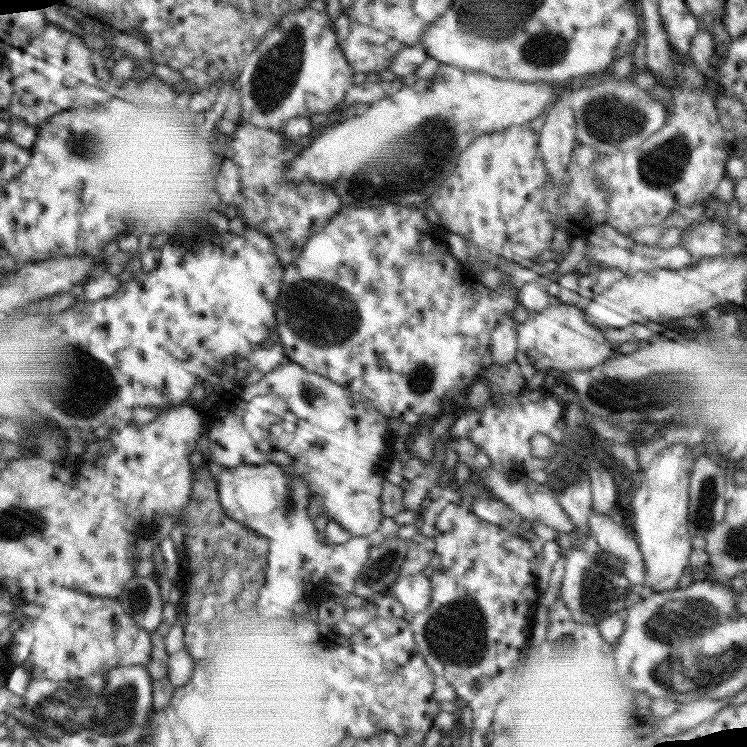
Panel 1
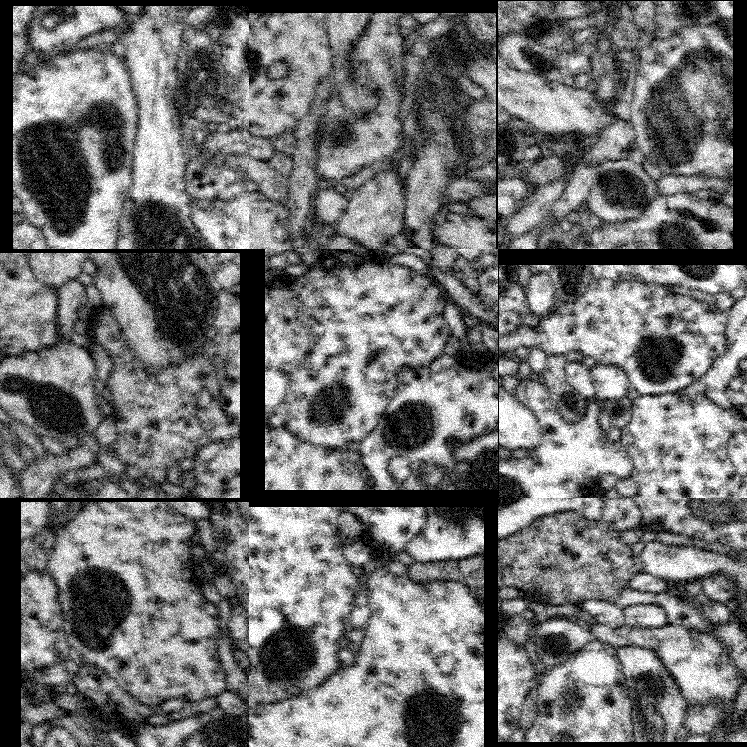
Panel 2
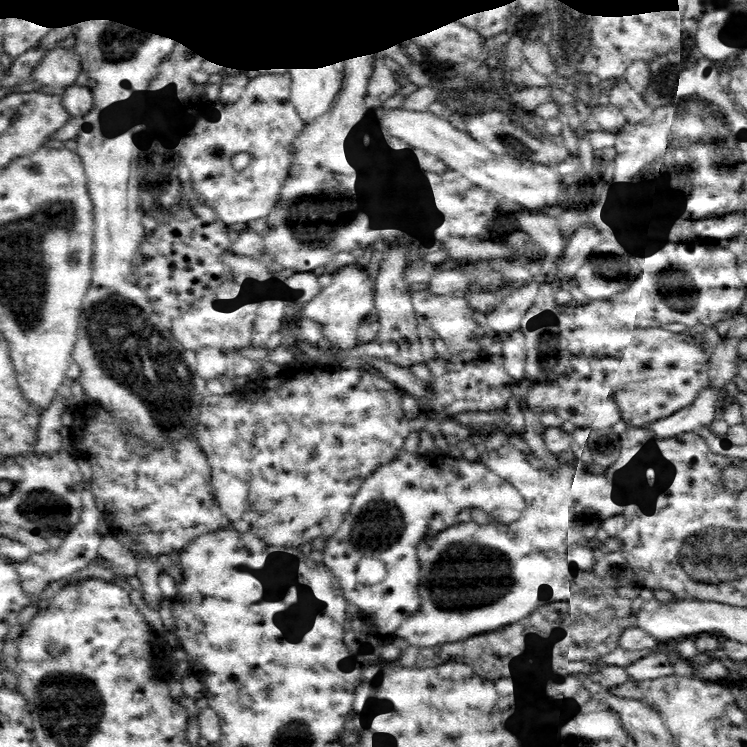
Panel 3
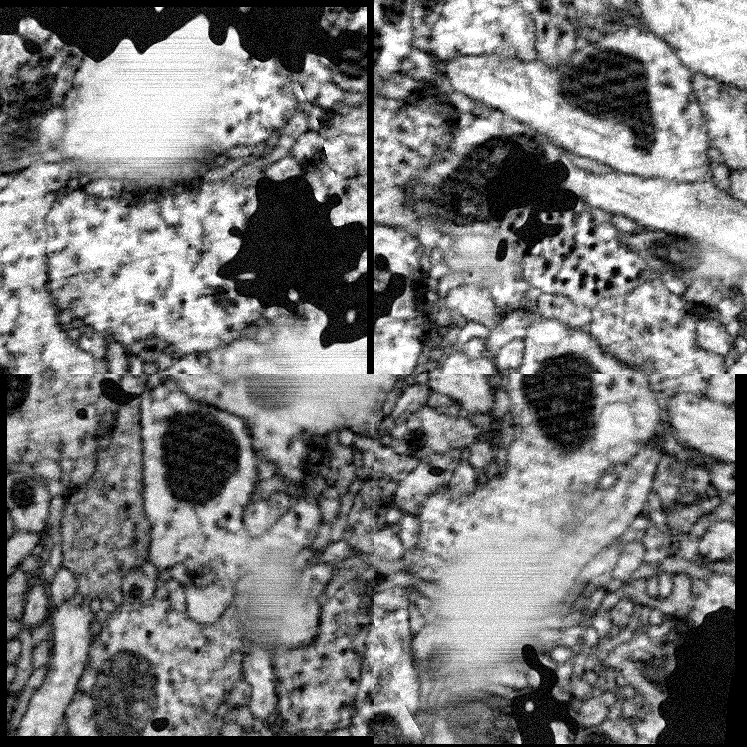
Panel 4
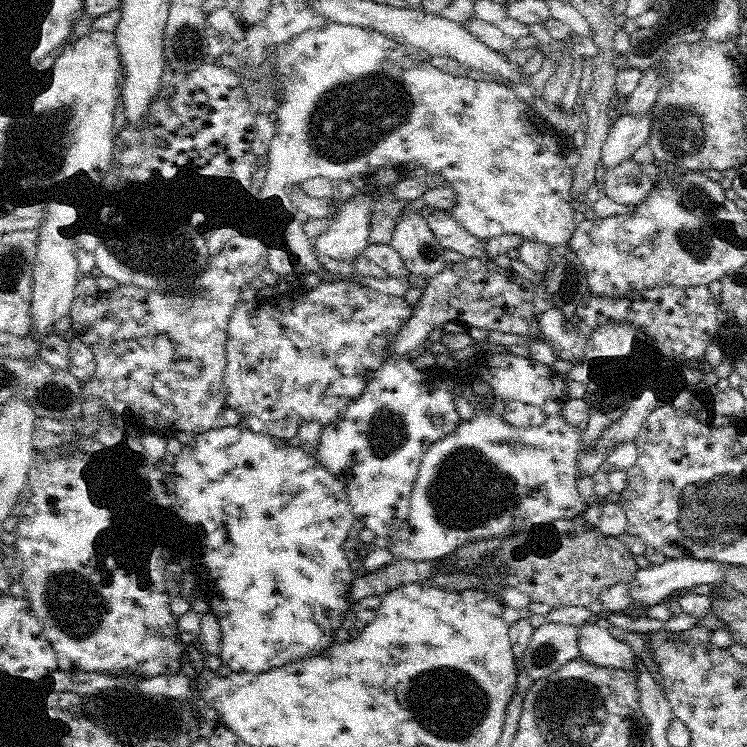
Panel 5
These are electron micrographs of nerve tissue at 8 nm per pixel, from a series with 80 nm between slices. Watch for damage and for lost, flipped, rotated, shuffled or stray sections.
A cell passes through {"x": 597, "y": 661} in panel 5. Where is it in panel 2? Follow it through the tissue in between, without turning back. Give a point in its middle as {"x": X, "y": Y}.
{"x": 658, "y": 710}

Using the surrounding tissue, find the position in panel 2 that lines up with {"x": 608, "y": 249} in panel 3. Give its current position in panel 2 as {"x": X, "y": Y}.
{"x": 619, "y": 167}

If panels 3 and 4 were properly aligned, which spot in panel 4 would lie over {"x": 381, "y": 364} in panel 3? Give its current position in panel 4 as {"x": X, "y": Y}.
{"x": 401, "y": 411}

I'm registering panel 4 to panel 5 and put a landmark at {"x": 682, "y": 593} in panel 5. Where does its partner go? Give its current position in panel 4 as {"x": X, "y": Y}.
{"x": 51, "y": 637}

